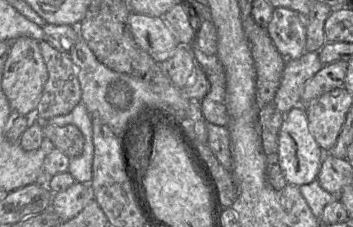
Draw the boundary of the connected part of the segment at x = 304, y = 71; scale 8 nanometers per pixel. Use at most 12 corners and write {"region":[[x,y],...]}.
{"region":[[316,51],[285,60],[273,101],[283,114],[301,105],[306,82],[324,66]]}

